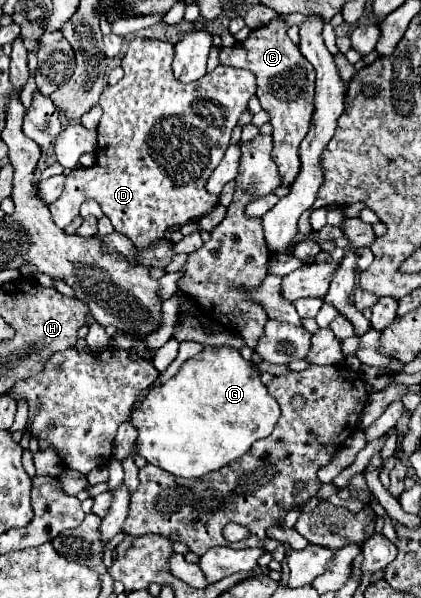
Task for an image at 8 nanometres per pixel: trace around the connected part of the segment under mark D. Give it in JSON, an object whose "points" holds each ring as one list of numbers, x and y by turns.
{"points":[[133,38,127,44,127,54,121,60,125,76,115,86,107,86,101,94,103,116,97,126,99,144,95,152,95,164,91,168,73,168,67,174,63,194,49,206,53,220,59,228,67,228,85,200,99,202,103,214,111,220,113,228,125,234,137,250,147,248,153,240,165,238,173,228,183,226,191,220,199,220,209,214,217,204,219,196,205,190,205,182,211,172,219,166,231,132,239,122,239,116,247,110,247,102,255,96,255,76,249,70,231,68,219,64,213,72,203,78,183,84,173,78,173,44,157,38]]}

